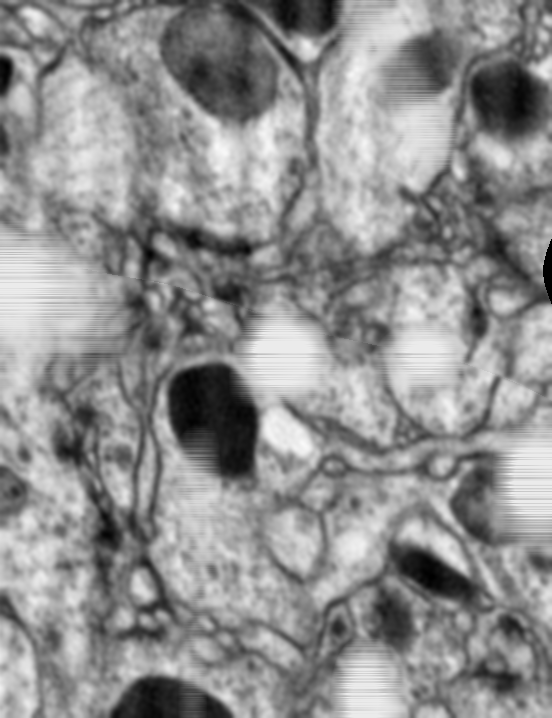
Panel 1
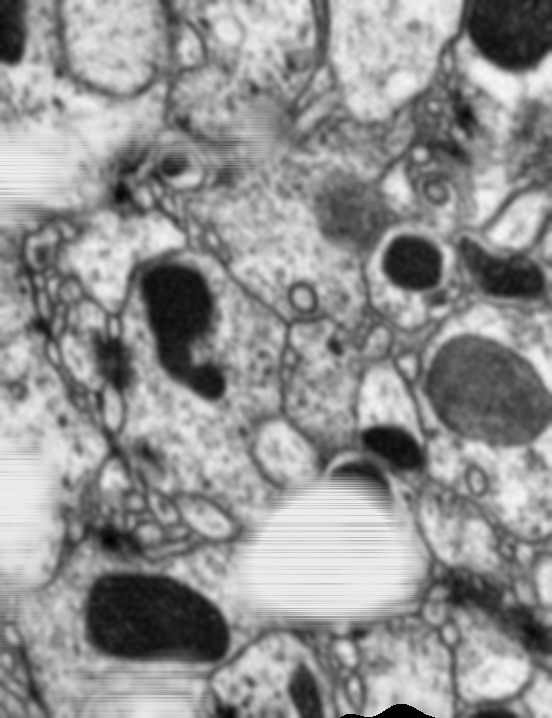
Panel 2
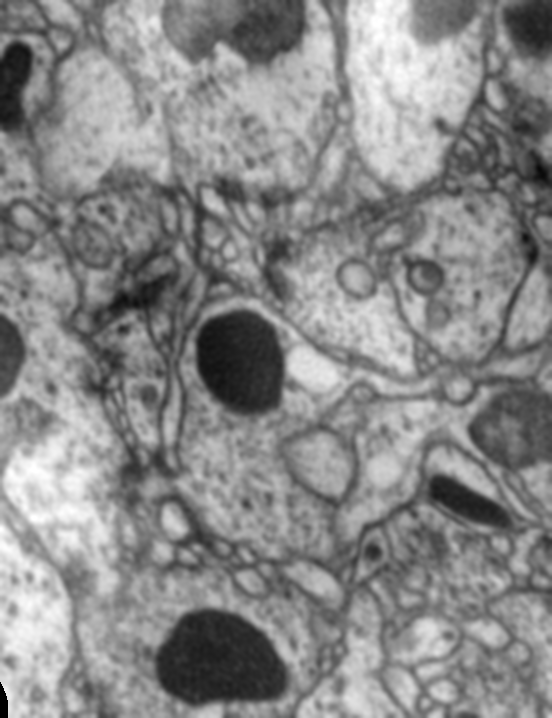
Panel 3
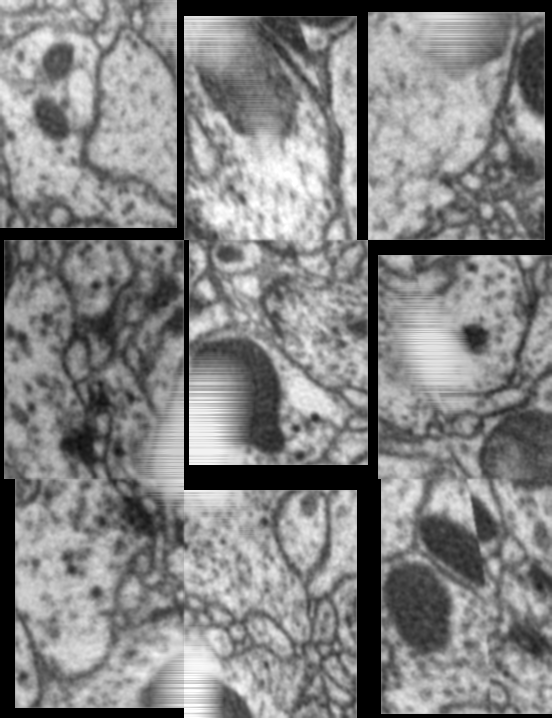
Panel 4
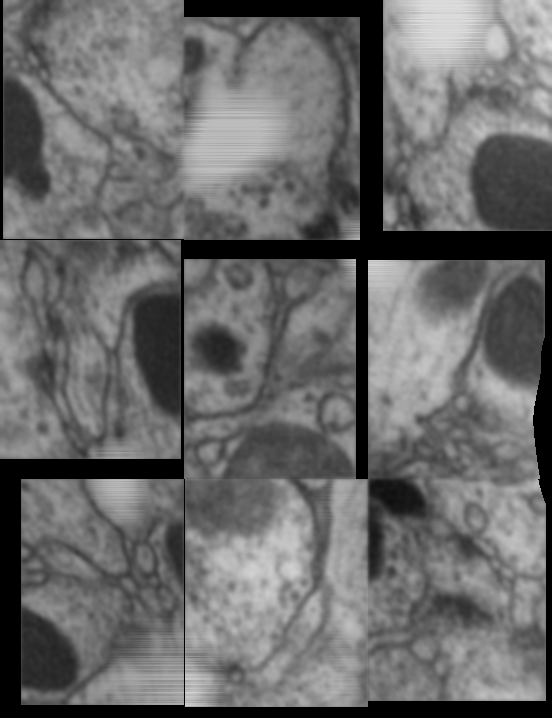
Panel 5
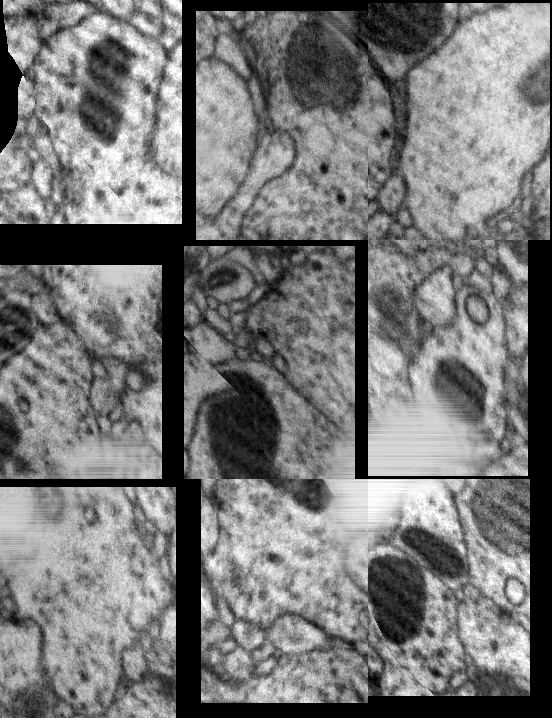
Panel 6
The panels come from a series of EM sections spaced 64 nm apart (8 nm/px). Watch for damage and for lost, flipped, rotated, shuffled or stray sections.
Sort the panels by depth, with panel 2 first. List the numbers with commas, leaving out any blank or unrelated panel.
2, 6, 5, 4, 1, 3

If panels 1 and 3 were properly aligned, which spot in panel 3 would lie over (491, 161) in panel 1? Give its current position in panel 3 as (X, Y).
(525, 88)

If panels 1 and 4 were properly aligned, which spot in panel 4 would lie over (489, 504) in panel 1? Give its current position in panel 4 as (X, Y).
(517, 462)

